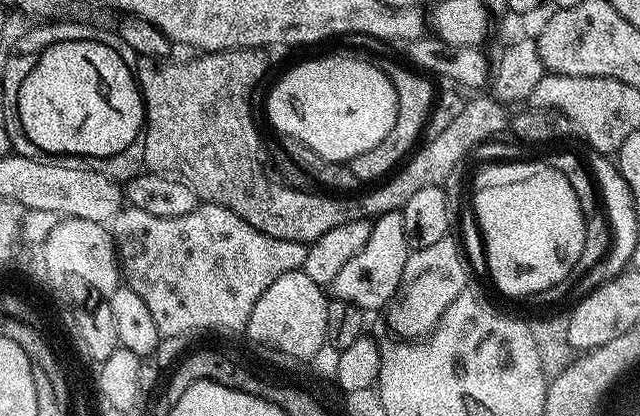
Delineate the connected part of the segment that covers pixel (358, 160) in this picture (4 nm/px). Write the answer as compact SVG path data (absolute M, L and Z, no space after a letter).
M407 63L404 64L387 65L386 68L398 94L398 114L394 118L394 130L390 130L390 134L386 134L386 138L382 138L382 142L378 142L374 150L366 150L366 154L358 154L352 161L349 161L355 181L383 181L417 147L424 128L428 124L428 117L432 114L432 106L438 95L437 89L435 87L432 89L431 82L433 81L423 71Z

